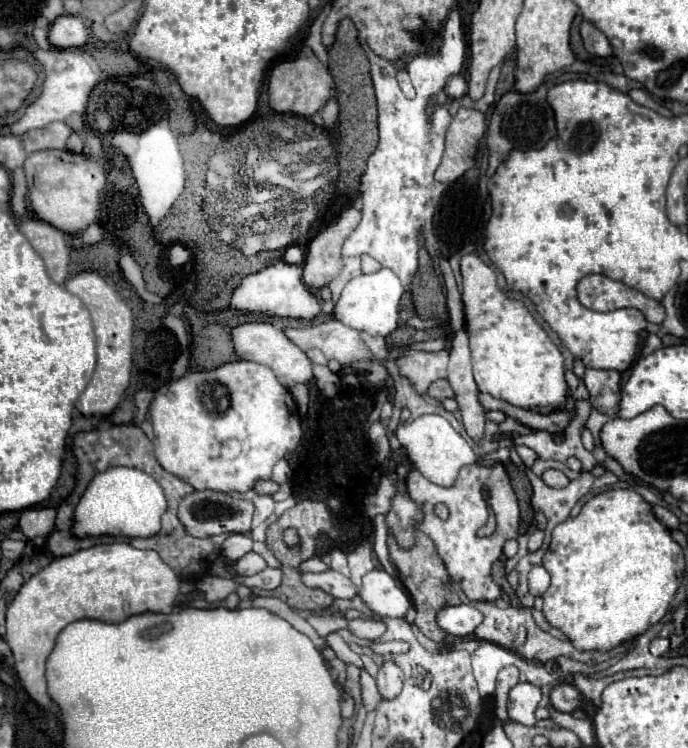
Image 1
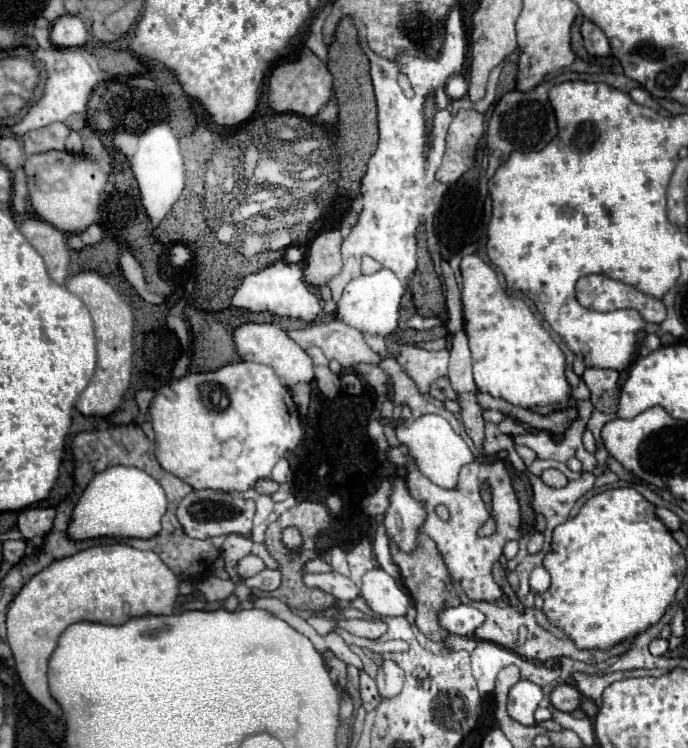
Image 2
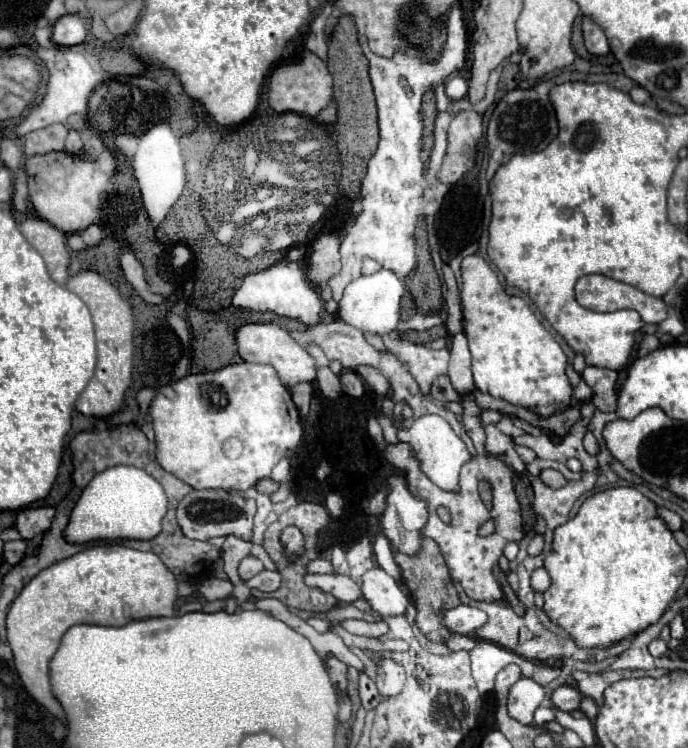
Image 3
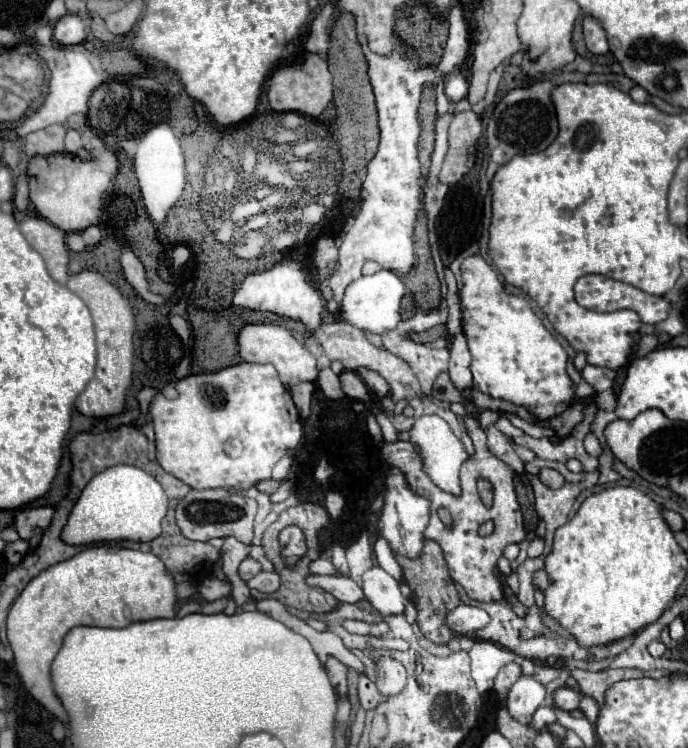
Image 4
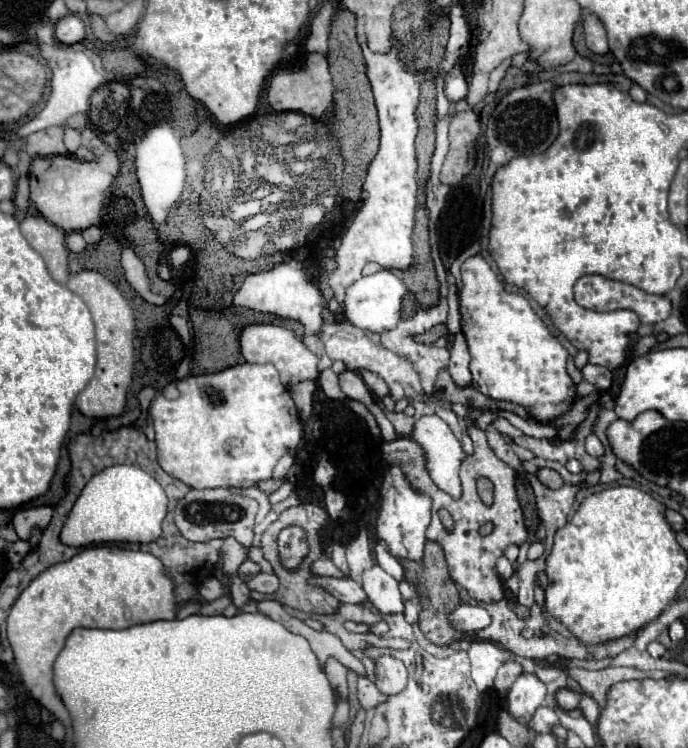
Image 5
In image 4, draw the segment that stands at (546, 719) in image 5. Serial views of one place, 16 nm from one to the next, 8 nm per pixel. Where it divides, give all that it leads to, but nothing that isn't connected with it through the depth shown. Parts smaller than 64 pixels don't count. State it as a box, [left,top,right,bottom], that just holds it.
[532,708,556,732]

